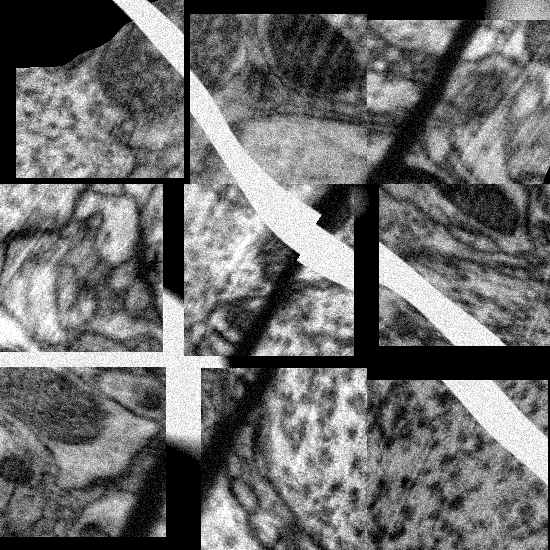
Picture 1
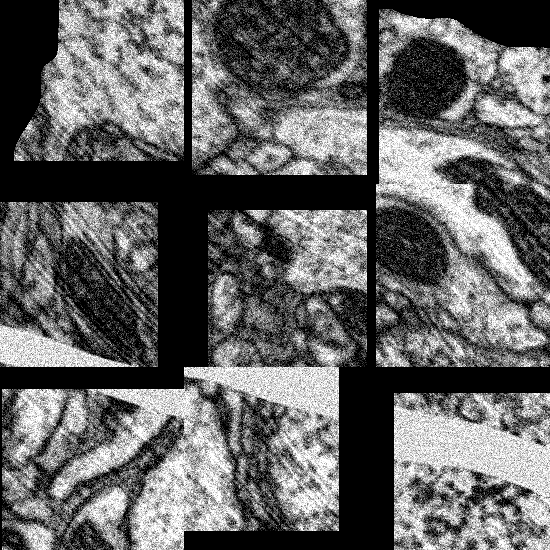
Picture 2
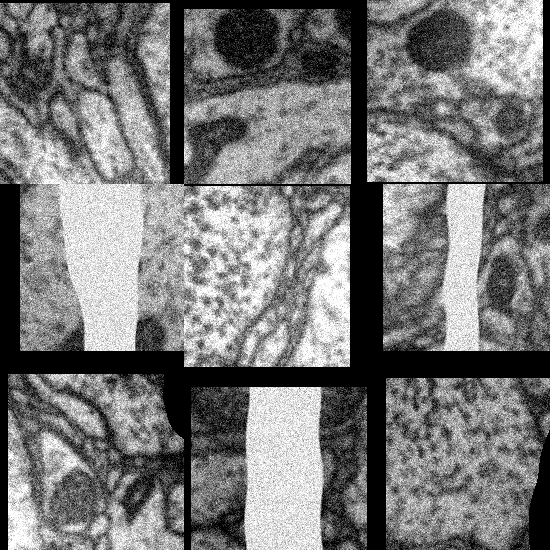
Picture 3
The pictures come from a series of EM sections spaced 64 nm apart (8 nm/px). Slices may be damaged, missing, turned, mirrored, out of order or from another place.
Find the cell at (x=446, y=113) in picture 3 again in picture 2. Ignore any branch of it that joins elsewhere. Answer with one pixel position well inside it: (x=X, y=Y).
(x=393, y=300)

